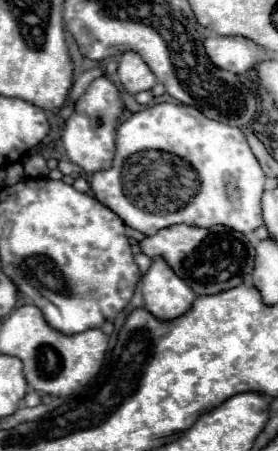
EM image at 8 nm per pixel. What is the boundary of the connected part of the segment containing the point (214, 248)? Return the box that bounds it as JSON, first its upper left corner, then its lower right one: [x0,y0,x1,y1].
[139,225,255,295]

